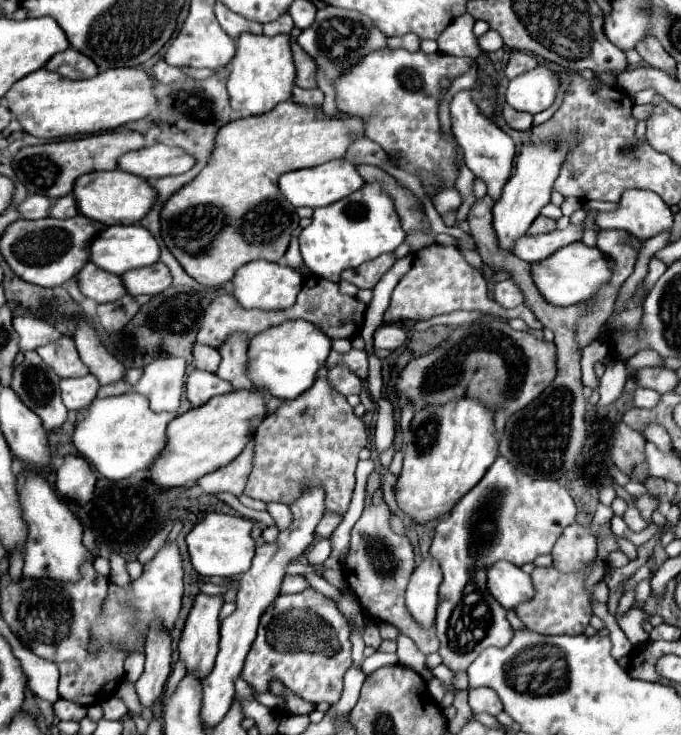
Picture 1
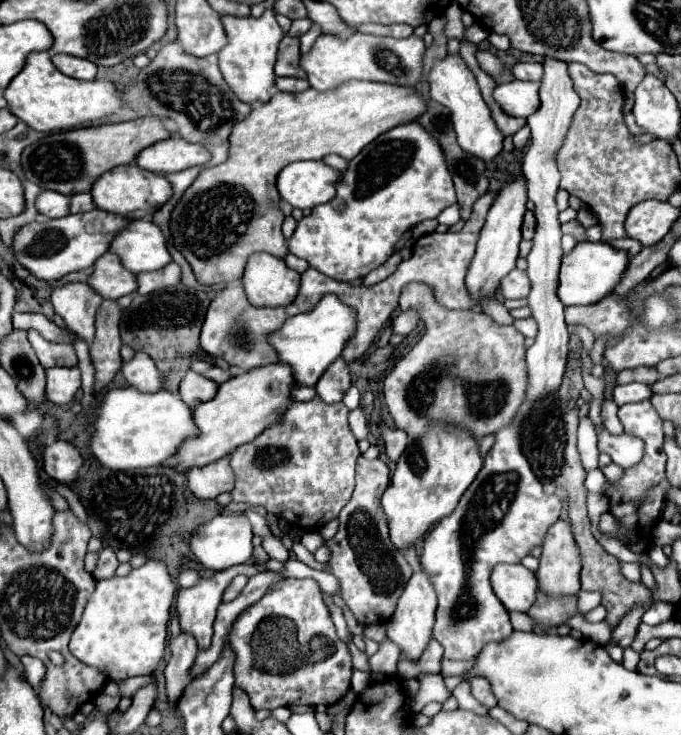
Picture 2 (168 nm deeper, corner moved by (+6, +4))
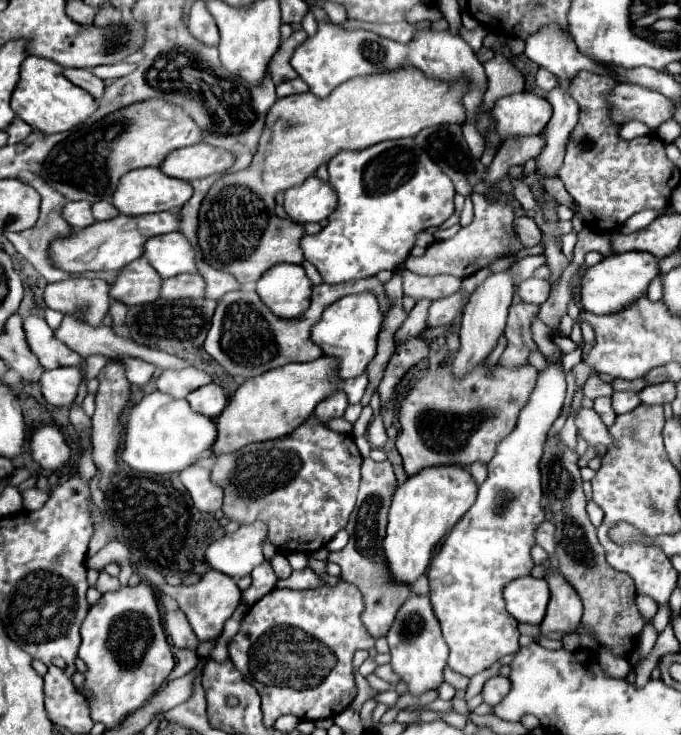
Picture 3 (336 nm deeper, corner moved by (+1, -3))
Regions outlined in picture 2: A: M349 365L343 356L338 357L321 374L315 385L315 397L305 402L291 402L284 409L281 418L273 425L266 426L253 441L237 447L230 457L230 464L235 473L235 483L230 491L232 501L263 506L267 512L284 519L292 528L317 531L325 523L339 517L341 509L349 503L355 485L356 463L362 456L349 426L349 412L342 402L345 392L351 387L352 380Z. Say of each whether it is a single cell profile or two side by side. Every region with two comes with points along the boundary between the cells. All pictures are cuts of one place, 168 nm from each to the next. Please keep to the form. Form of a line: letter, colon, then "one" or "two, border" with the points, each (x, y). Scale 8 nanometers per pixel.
A: two, border (317, 394), (327, 403), (341, 402)

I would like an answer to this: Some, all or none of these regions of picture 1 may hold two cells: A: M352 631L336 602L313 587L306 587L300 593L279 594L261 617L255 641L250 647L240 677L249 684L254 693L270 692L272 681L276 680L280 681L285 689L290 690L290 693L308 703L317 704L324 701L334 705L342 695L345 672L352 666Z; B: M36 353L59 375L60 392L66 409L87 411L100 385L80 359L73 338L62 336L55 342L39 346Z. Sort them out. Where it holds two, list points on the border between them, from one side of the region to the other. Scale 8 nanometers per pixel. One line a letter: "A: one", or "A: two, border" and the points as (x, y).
A: one
B: two, border (89, 372), (83, 376), (60, 378)

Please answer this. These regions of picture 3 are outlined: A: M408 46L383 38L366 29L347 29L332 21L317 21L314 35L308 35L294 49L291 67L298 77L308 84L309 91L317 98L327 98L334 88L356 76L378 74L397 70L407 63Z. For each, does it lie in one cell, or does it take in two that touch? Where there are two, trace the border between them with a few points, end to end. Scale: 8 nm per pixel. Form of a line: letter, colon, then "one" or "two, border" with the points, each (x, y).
A: one

